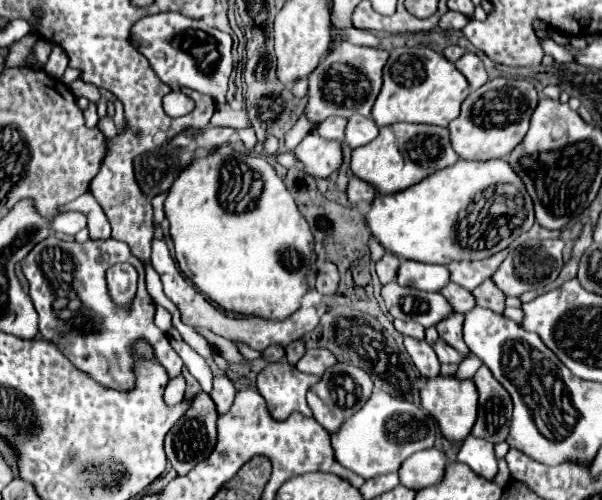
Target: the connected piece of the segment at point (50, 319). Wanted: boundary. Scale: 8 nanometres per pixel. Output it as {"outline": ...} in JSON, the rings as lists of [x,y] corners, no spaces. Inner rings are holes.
{"outline":[[[48,237],[44,241],[40,241],[22,261],[22,273],[28,279],[30,285],[30,297],[34,301],[34,307],[40,315],[40,335],[48,341],[52,341],[80,371],[88,373],[94,381],[98,381],[102,387],[114,389],[114,391],[132,391],[136,387],[136,375],[134,375],[134,367],[136,367],[136,357],[132,353],[132,345],[138,339],[144,339],[150,343],[156,361],[166,369],[168,377],[174,379],[180,375],[182,369],[182,359],[178,357],[178,353],[170,347],[168,335],[162,333],[156,325],[154,325],[154,301],[146,291],[146,283],[144,283],[144,265],[142,261],[138,261],[132,253],[130,247],[122,241],[116,239],[106,239],[106,241],[92,241],[88,239],[86,243],[76,243],[76,241],[60,241],[56,237]],[[116,263],[130,263],[134,265],[134,269],[138,271],[138,288],[136,296],[130,305],[130,309],[122,309],[116,307],[108,295],[106,289],[106,269],[116,265]]]}

